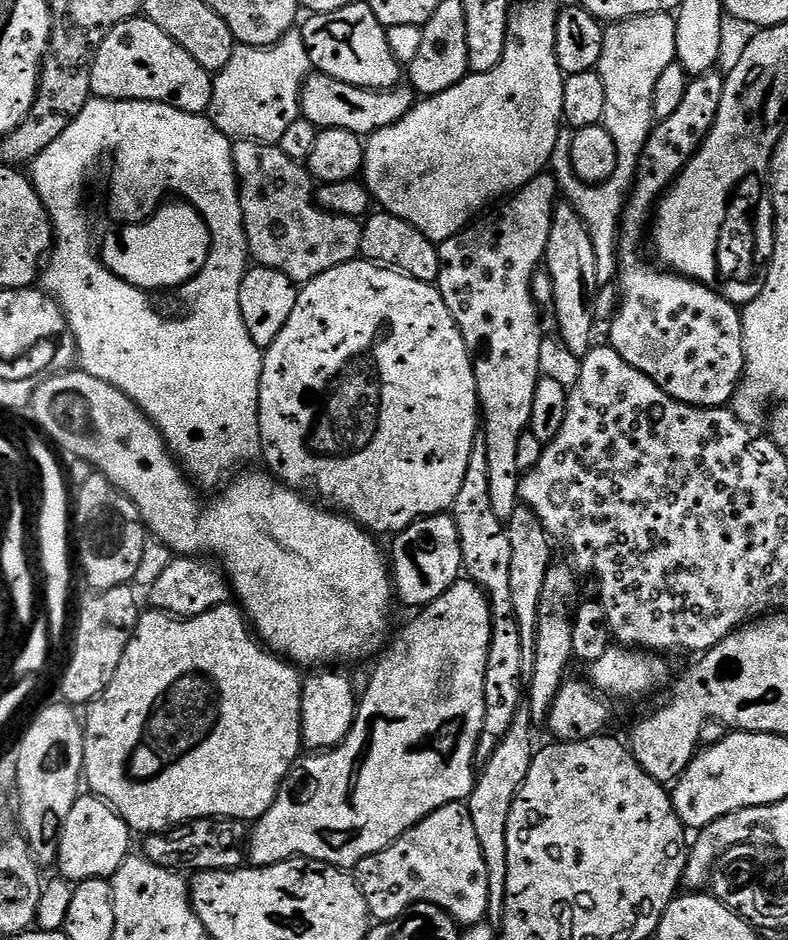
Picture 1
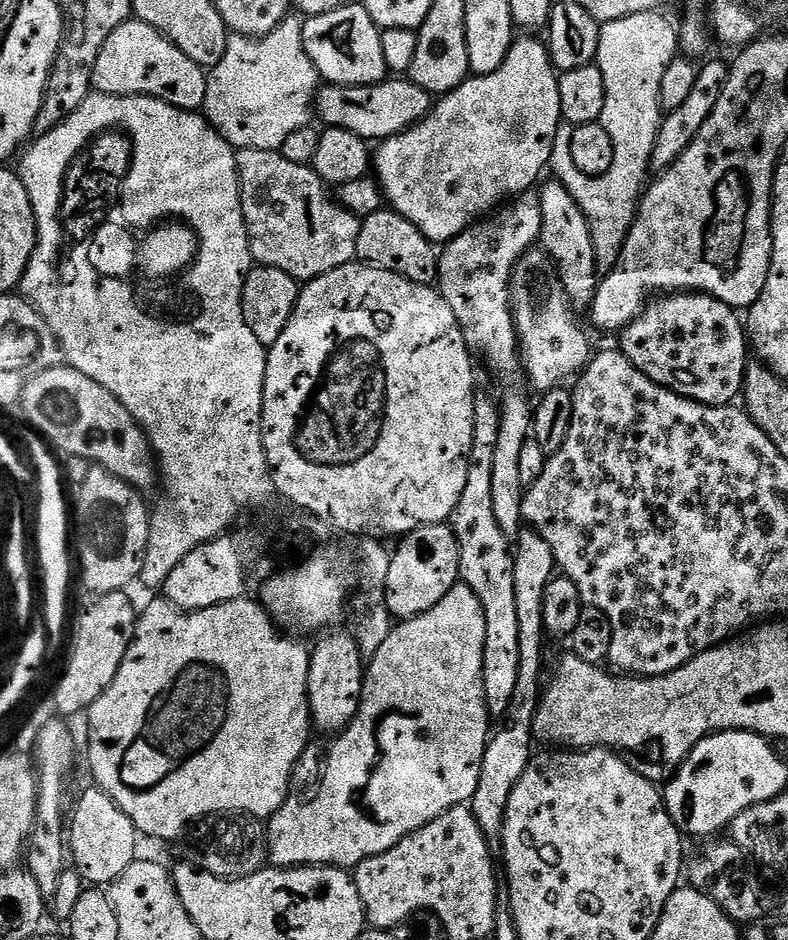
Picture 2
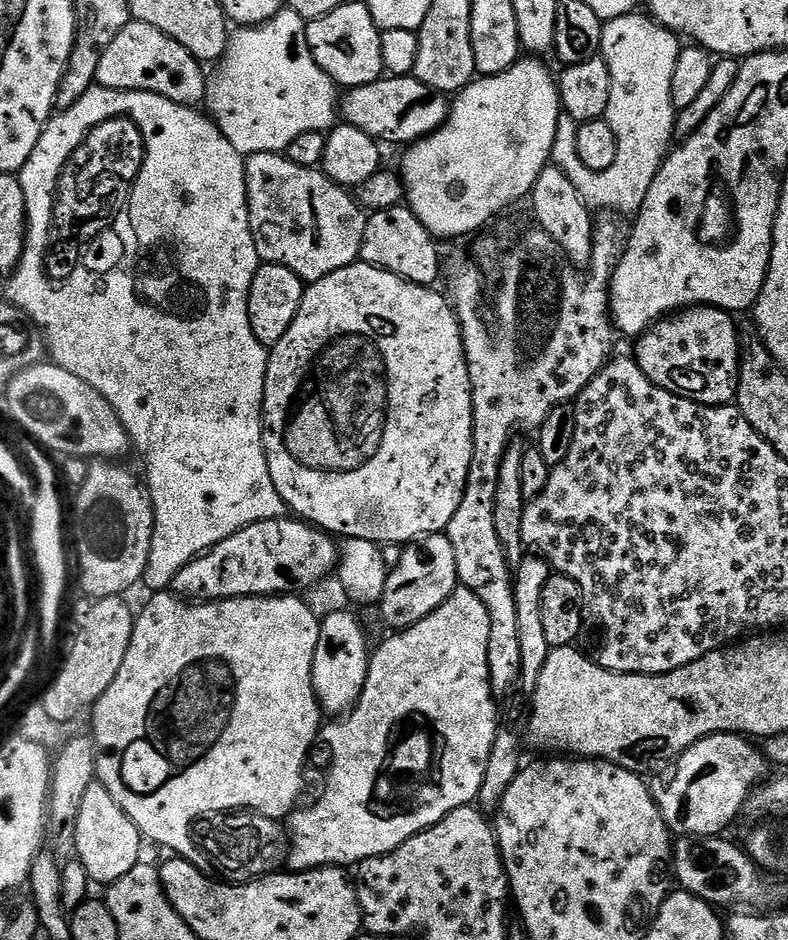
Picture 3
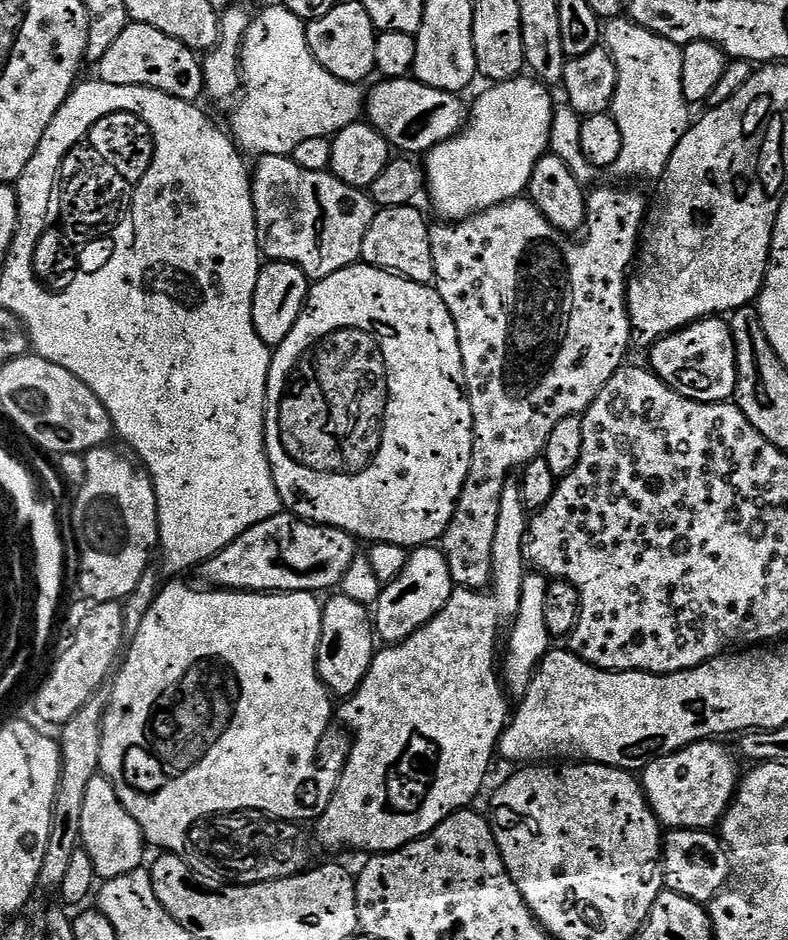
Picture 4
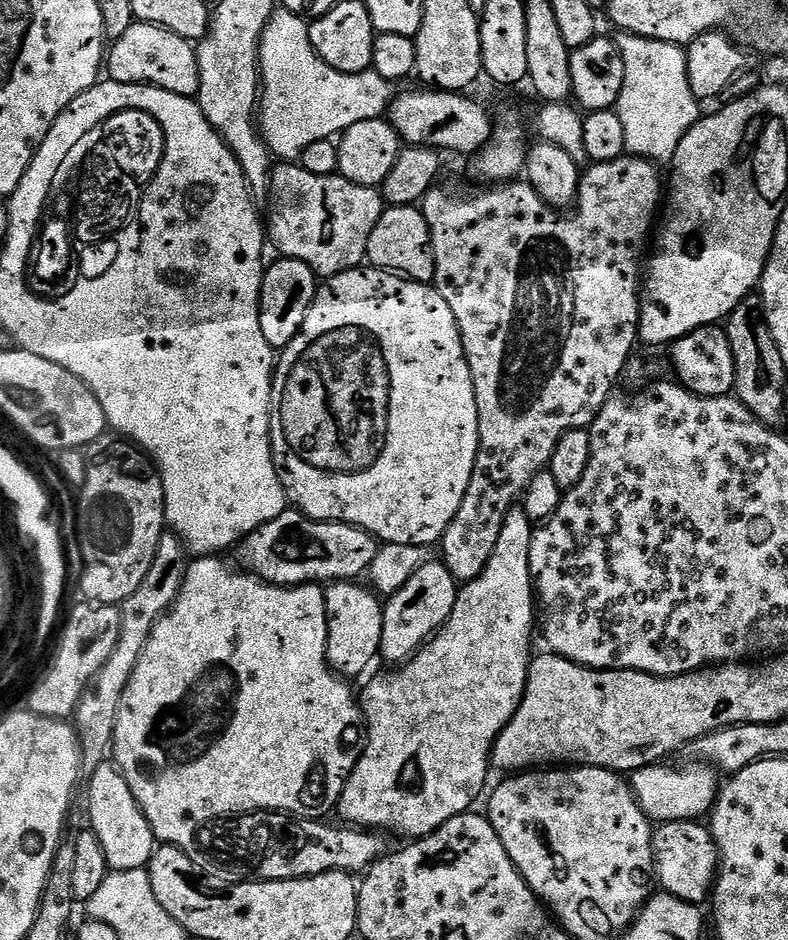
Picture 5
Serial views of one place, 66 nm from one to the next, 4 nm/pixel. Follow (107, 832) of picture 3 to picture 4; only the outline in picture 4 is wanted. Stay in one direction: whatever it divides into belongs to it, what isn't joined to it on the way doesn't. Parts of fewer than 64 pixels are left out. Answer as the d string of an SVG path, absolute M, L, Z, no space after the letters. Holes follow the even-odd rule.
M102 774L90 778L90 786L86 788L86 803L82 806L80 842L82 850L90 854L94 862L94 870L101 881L113 880L122 874L130 874L135 868L145 863L144 832L138 826L138 822L134 822L126 806L122 806L112 783Z

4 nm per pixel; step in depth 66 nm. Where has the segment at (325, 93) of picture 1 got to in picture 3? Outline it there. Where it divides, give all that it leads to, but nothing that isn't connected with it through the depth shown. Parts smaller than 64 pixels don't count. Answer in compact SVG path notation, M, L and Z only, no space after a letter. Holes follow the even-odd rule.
M383 75L366 86L349 88L339 97L338 112L343 123L375 136L381 145L407 146L426 138L448 120L450 100L445 93L426 86L415 75Z

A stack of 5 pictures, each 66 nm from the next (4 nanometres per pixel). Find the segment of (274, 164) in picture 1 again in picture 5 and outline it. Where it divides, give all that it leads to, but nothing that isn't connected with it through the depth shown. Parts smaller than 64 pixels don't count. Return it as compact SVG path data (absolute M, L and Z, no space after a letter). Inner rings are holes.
M280 162L272 169L266 207L266 236L271 247L273 244L280 251L277 253L281 257L306 262L306 266L310 266L317 277L327 278L365 263L370 234L374 234L374 226L378 226L378 218L382 218L386 205L383 195L377 189L358 186L345 176L310 174L310 170L301 168L299 163Z

